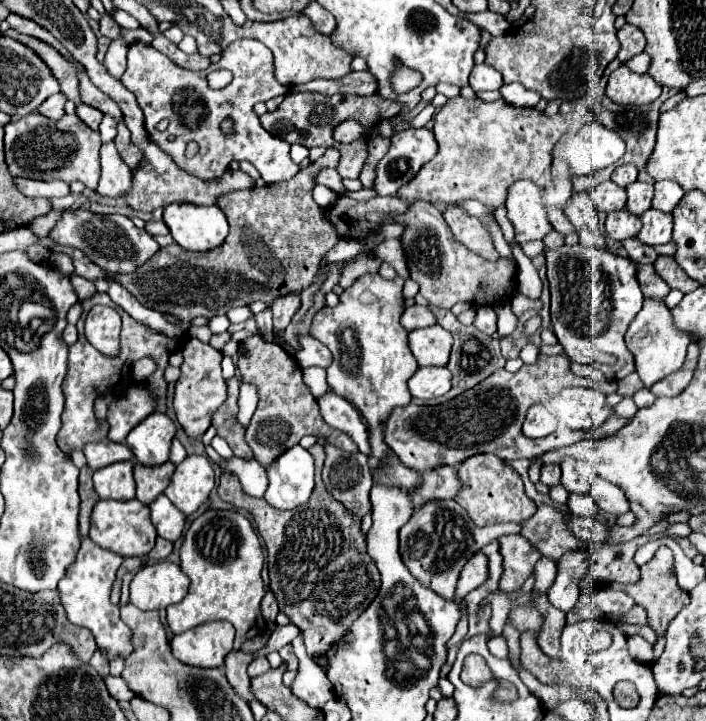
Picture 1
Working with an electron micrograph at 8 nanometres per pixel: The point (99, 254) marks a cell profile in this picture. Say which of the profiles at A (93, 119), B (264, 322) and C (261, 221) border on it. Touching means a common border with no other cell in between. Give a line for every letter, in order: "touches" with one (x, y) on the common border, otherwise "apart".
A: apart
B: apart
C: touches (96, 263)

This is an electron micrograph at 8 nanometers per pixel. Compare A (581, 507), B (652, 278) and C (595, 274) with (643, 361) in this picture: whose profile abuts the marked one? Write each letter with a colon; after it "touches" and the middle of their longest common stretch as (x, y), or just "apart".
A: apart
B: touches (654, 298)
C: touches (627, 330)

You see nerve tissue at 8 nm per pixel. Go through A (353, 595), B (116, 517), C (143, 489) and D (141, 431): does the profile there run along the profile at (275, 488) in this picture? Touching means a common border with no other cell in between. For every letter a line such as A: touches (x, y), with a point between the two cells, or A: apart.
A: touches (309, 496)
B: apart
C: apart
D: apart

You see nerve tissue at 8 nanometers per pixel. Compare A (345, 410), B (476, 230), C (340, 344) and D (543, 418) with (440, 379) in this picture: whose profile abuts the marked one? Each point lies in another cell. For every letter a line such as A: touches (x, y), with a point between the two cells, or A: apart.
A: apart
B: apart
C: touches (407, 382)
D: apart

